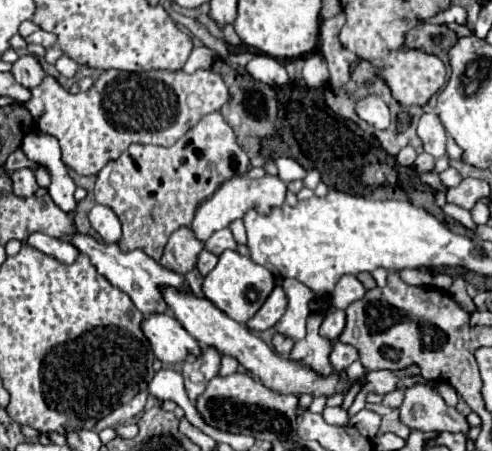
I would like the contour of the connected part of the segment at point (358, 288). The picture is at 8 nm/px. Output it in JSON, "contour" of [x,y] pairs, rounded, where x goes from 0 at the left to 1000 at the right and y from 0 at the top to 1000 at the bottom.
{"contour":[[[695,612],[679,643],[679,678],[691,687],[703,687],[703,678],[711,678],[715,670],[736,665],[740,652],[744,652],[744,643],[728,625],[724,612]]]}

